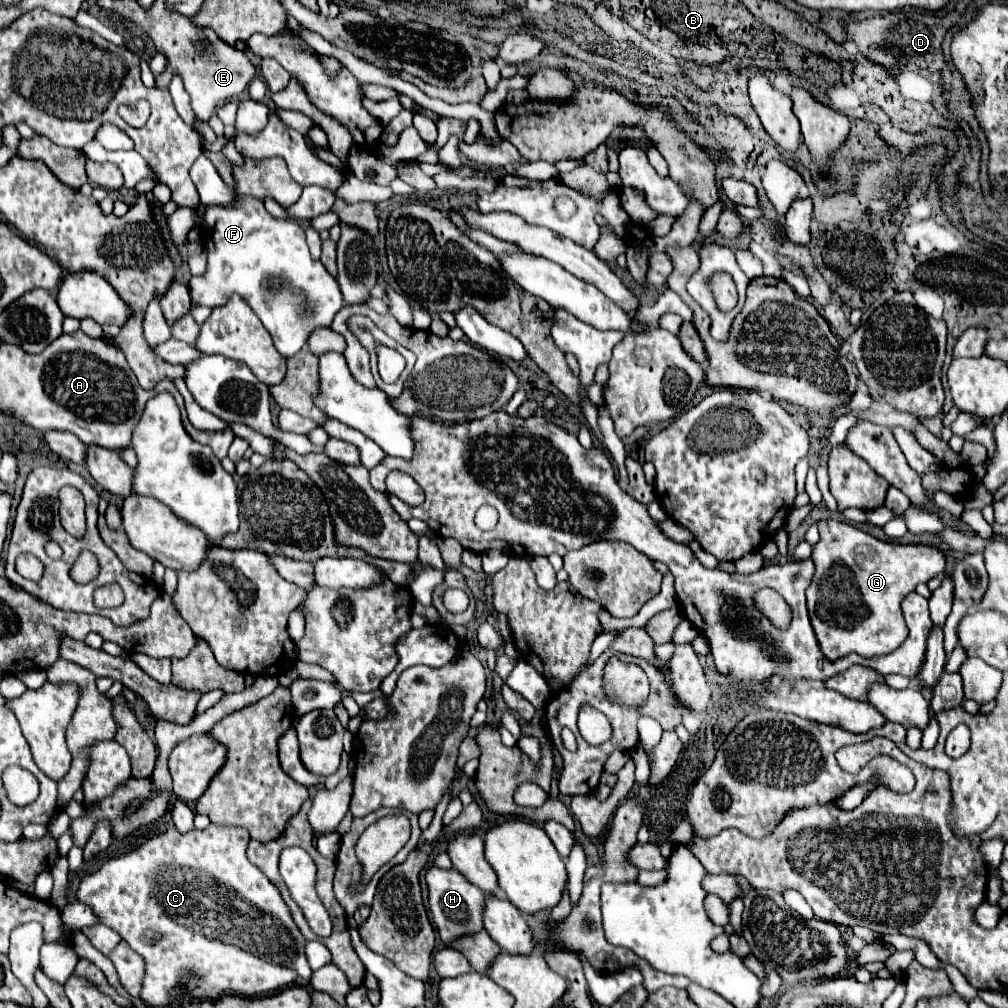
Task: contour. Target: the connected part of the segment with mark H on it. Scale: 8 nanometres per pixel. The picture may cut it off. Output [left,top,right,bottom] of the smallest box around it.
[425,866,485,944]

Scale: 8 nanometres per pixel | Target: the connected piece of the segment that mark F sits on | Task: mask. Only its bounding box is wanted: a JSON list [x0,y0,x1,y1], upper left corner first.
[189,196,343,356]

